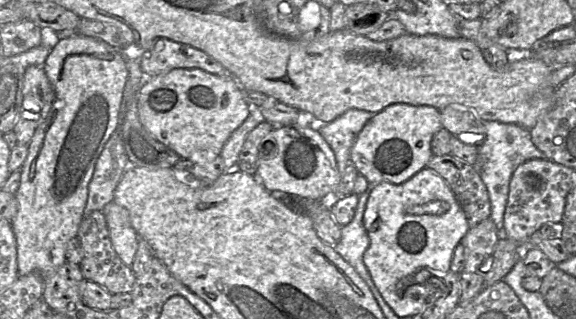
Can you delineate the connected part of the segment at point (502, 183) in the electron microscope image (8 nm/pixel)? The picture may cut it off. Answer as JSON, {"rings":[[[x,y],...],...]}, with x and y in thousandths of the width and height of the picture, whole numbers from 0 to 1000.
{"rings":[[[840,379],[844,429],[832,464],[830,502],[821,520],[832,536],[845,586],[852,636],[852,687],[866,724],[873,724],[875,668],[884,611],[884,580],[891,539],[920,498],[951,498],[924,445],[920,408],[898,389],[865,379]]]}

